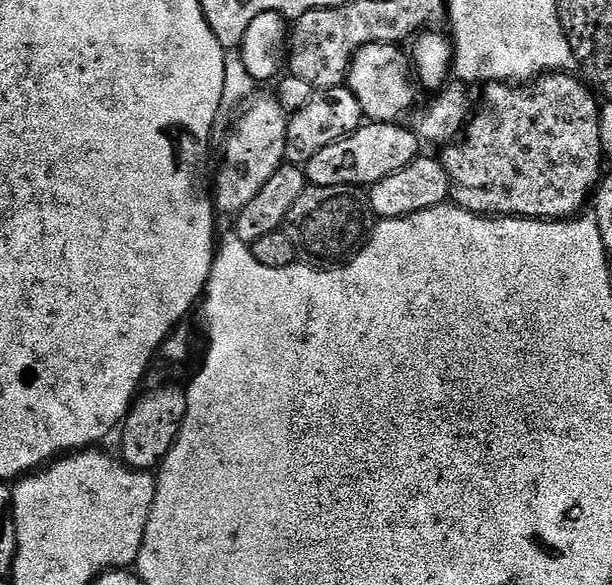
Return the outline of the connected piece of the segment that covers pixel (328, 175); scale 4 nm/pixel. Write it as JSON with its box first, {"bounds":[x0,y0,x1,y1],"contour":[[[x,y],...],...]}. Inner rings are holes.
{"bounds":[305,121,419,188],"contour":[[[397,121],[371,122],[345,137],[330,141],[305,159],[306,181],[312,186],[353,186],[366,188],[419,157],[418,138]]]}

